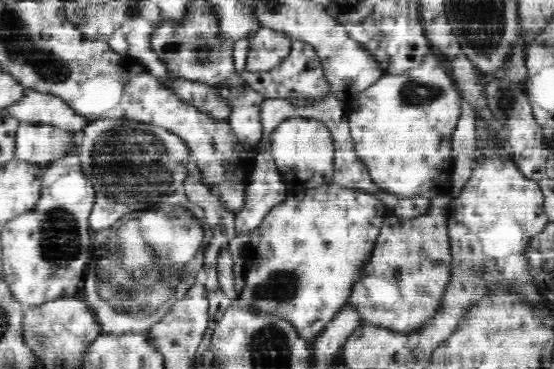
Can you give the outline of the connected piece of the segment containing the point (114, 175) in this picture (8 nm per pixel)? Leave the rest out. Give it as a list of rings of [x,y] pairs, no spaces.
[[[105,117],[89,122],[80,132],[81,167],[97,193],[95,205],[88,217],[92,233],[113,226],[119,217],[136,212],[137,209],[151,209],[165,195],[173,195],[184,184],[189,175],[189,146],[169,129],[151,123],[124,118]]]

